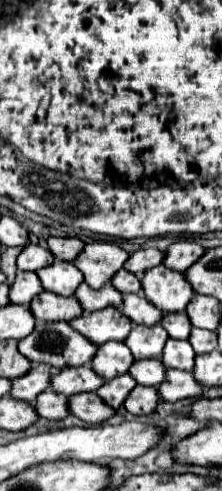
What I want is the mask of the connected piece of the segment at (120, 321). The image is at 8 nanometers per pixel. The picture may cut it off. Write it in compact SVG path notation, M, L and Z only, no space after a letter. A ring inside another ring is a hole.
M105 307L101 311L83 313L81 317L75 317L71 321L71 327L85 335L93 345L99 345L107 341L127 339L133 323L127 319L127 315L121 313L121 309Z

